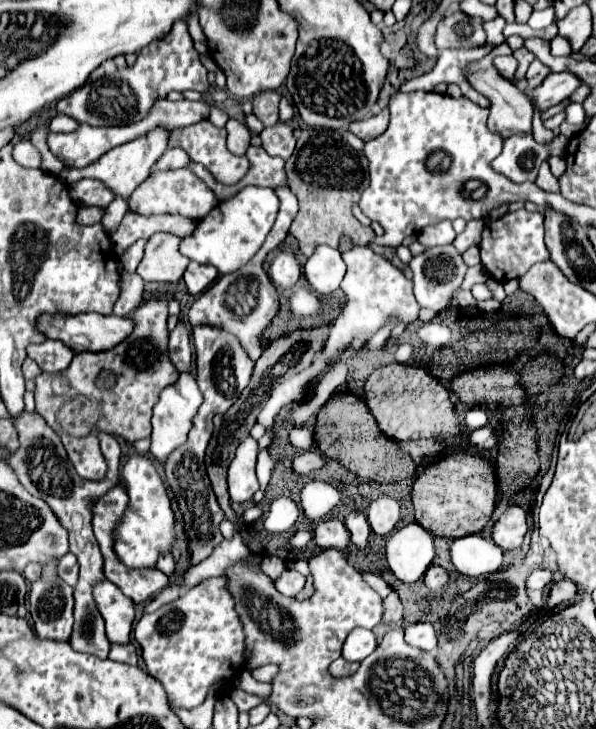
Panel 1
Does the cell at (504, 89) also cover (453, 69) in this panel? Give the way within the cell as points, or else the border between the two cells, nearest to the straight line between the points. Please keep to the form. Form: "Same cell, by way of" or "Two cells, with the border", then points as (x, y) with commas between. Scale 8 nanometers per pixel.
Two cells, with the border (490, 105), (489, 98), (485, 94), (473, 89), (473, 86), (465, 79), (464, 74), (464, 70), (466, 70), (466, 66), (469, 63), (481, 59)

